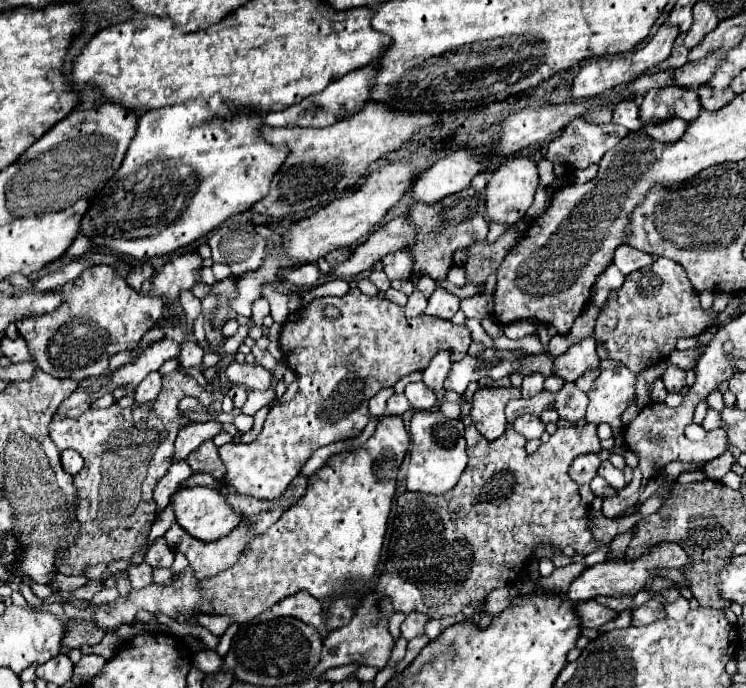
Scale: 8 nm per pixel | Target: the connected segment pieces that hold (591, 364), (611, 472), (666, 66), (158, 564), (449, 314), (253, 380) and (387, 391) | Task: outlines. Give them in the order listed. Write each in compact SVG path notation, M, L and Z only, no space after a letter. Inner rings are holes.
M583 338L573 344L565 354L557 356L553 362L553 374L563 378L565 382L575 382L587 370L599 368L599 356L595 352L595 338Z
M605 460L605 462L601 464L599 474L601 474L601 476L607 480L607 484L609 484L611 488L615 488L615 490L619 490L619 488L623 488L623 486L625 486L623 472L621 472L621 470L617 470L609 460Z
M675 44L671 56L659 66L659 70L677 70L677 68L685 66L685 62L687 62L687 54L689 54L689 50L687 50L683 44Z
M157 538L155 544L151 546L151 550L145 556L145 562L153 568L171 568L175 560L175 554L169 552L169 546L165 544L165 538Z
M437 286L435 292L429 296L429 304L425 308L425 314L437 316L443 320L451 320L457 310L459 310L459 298L455 294L451 294L449 290Z
M231 362L225 374L233 384L245 386L249 390L267 390L273 378L273 374L259 364L239 364L239 362Z
M384 388L369 400L371 416L381 416L385 412L385 406L387 406L387 400L391 394L393 394L393 388Z

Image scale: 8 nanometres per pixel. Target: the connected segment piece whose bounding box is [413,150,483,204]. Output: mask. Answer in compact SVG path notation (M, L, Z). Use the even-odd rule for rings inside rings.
M457 150L451 156L433 164L427 172L419 176L419 180L413 184L415 202L435 204L437 200L453 192L465 190L471 178L481 170L483 170L483 164L475 162L469 150Z

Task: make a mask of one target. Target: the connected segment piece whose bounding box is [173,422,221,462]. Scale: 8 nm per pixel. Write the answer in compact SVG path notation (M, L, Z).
M205 422L205 424L189 424L187 428L181 428L181 432L175 438L175 452L173 452L173 462L181 462L199 448L201 442L211 440L221 432L219 422Z

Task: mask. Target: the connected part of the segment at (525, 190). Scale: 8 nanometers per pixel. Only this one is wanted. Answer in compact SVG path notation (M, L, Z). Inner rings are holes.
M519 156L519 158L509 158L505 160L489 178L487 188L485 188L485 220L491 222L499 222L499 224L507 224L513 226L515 222L519 222L527 208L533 204L533 194L537 190L539 184L539 176L537 176L537 166L533 160L529 160L527 156Z

